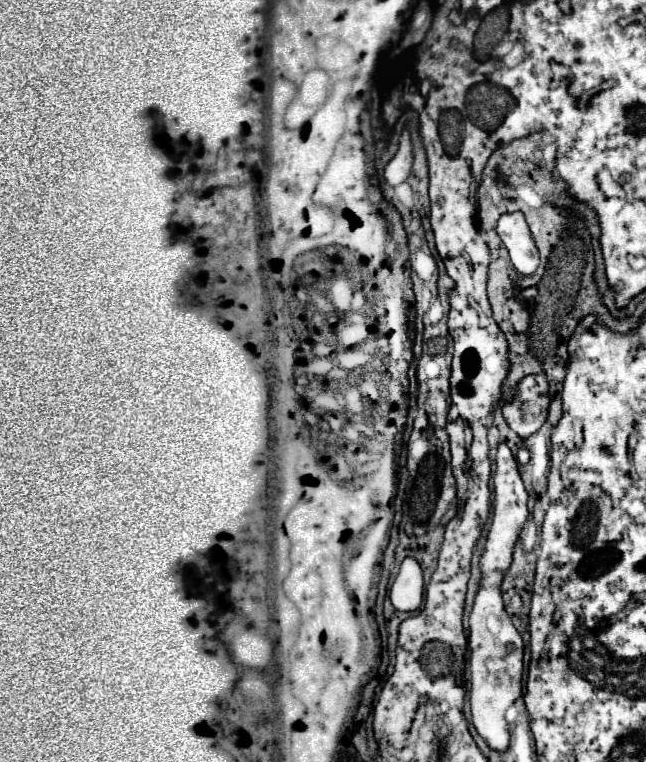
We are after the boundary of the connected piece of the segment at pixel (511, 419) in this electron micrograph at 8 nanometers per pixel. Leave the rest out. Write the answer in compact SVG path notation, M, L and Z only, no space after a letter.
M544 374L526 376L520 380L516 394L504 404L502 416L508 426L526 440L532 436L544 422L548 414L548 380Z

